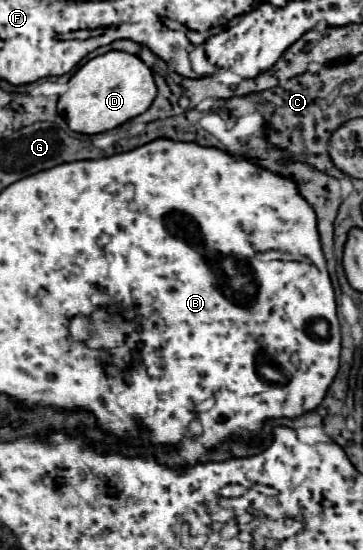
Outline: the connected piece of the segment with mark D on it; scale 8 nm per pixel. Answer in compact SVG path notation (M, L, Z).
M109 51L89 59L67 83L67 93L59 97L59 113L75 133L93 135L115 129L125 121L147 111L157 95L151 69L137 57L125 51Z

